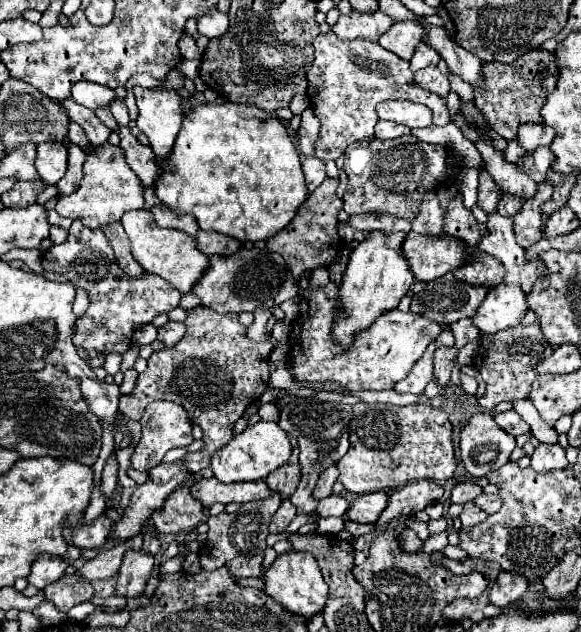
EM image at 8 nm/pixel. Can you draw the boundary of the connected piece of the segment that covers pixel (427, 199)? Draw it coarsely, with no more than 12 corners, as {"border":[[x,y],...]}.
{"border":[[436,191],[426,193],[412,231],[428,237],[444,235],[444,211]]}

